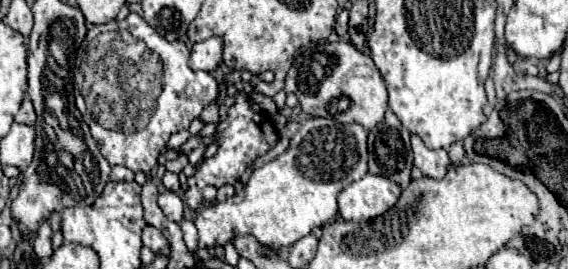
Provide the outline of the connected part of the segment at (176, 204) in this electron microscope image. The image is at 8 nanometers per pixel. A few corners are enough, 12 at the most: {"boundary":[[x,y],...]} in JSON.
{"boundary":[[165,190],[159,208],[169,220],[183,220],[183,200]]}

